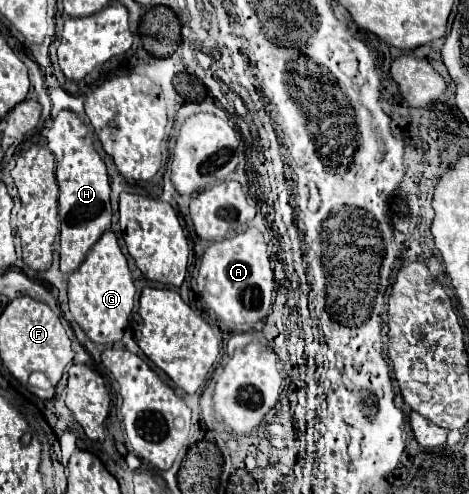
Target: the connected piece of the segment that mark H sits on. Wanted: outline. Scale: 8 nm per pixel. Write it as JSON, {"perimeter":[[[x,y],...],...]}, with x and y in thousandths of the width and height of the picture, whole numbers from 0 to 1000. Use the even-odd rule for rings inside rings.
{"perimeter":[[[134,223],[117,239],[104,271],[104,304],[122,320],[126,368],[126,445],[130,445],[130,551],[160,551],[181,526],[194,498],[237,462],[241,421],[232,409],[237,377],[224,332],[207,312],[186,255],[160,227]]]}

